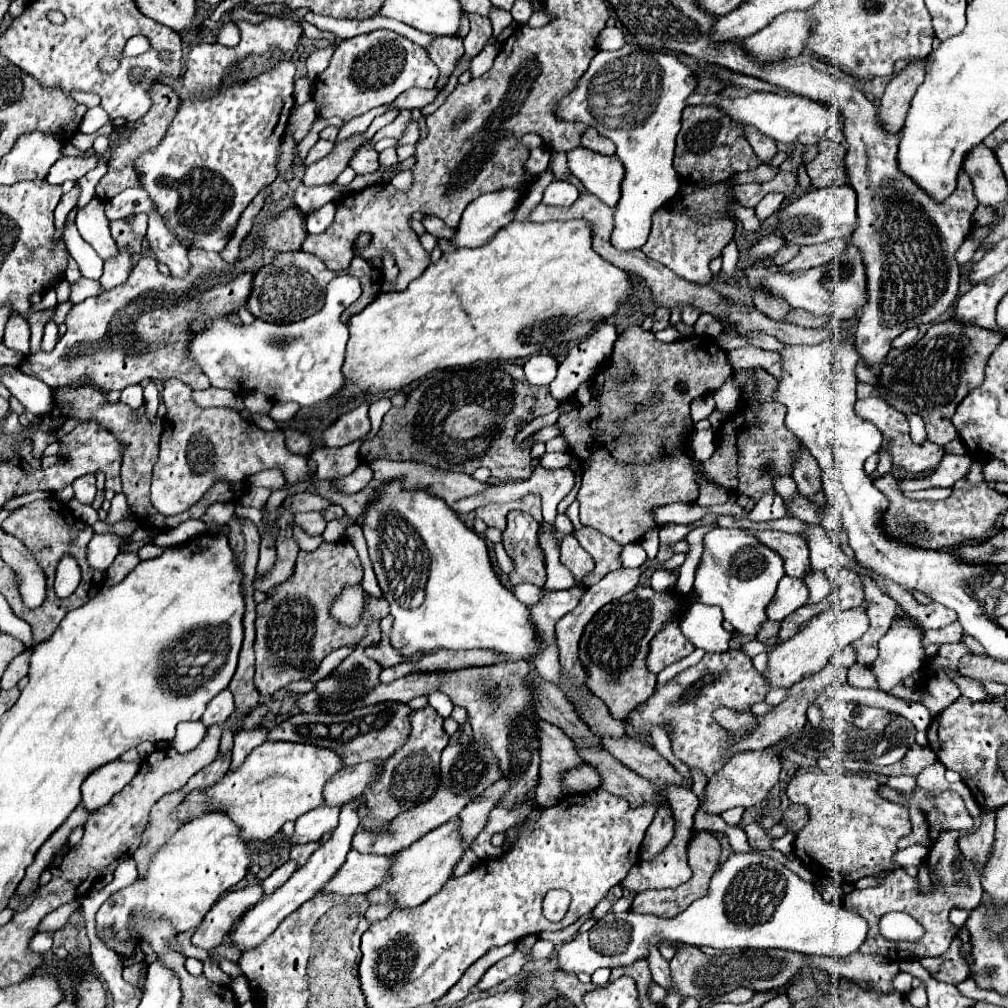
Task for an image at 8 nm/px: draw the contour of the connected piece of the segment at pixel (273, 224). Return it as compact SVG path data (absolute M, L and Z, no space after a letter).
M286 208L270 222L266 220L260 230L260 240L264 248L274 252L294 252L300 250L306 238L304 222L298 208Z

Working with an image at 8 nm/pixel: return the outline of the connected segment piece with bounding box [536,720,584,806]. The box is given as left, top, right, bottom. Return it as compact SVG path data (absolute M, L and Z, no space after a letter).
M538 720L538 728L542 782L536 788L536 802L540 806L554 806L562 796L562 772L584 762L560 728L544 720Z

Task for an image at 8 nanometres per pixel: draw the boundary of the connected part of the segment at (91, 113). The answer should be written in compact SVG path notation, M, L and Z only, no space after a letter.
M100 106L88 108L88 112L84 114L84 118L82 118L82 122L80 122L80 132L92 134L92 132L96 132L100 126L104 126L106 122L110 122L110 118L108 118L108 114L106 114Z

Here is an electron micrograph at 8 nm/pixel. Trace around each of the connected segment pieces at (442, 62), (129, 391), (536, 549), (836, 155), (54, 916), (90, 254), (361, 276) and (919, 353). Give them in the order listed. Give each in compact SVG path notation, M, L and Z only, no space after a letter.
M438 36L428 48L428 56L430 60L438 66L440 70L440 76L438 76L438 82L436 82L436 88L442 90L446 84L448 84L448 78L458 62L458 58L464 54L464 40L458 38L458 36Z
M134 384L134 386L124 388L120 400L122 400L124 404L128 404L132 410L136 410L136 408L144 402L144 398L142 398L142 386L140 386L140 384Z
M510 512L508 514L508 526L502 532L502 544L508 556L514 562L514 570L510 572L510 582L512 584L522 584L522 582L532 582L534 586L544 586L546 582L546 564L544 564L544 554L538 544L538 522L526 514L526 512Z
M822 138L818 142L818 156L812 162L808 162L808 176L814 188L844 184L844 148L836 142Z
M72 900L70 904L64 904L64 906L60 906L56 910L52 911L44 917L44 920L42 920L42 924L40 924L40 932L62 928L62 926L68 922L70 914L76 912L78 908L80 908L80 900Z
M68 222L66 230L64 230L64 242L66 242L66 248L68 248L70 256L78 262L80 274L84 278L100 280L104 262L86 242L78 242L78 236L80 234L78 234L78 230L74 230L74 222Z
M355 256L353 258L353 262L351 262L351 266L348 268L348 273L352 276L356 276L362 284L362 294L355 301L347 311L345 311L341 315L341 321L347 322L350 317L355 314L360 313L378 294L380 294L380 290L382 290L382 282L384 282L384 276L382 276L382 272L378 272L376 268L372 268L364 258L359 258L359 256Z
M954 320L932 324L928 332L908 350L900 352L892 362L880 368L876 394L888 406L902 414L916 414L924 420L928 440L940 446L958 438L950 418L966 394L984 382L984 368L990 352L1006 336L990 334L990 330L960 324Z

